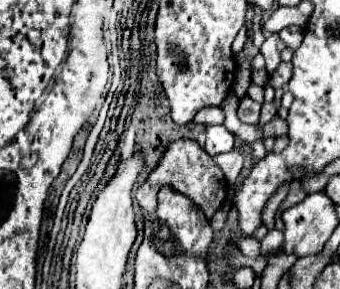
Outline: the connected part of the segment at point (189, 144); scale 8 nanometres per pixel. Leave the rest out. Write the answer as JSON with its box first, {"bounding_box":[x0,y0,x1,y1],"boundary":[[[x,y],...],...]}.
{"bounding_box":[135,139,227,219],"boundary":[[[175,139],[175,141],[171,141],[167,145],[165,153],[161,155],[161,159],[157,161],[155,169],[147,175],[145,183],[141,183],[135,189],[135,199],[147,213],[153,213],[153,209],[157,205],[157,191],[159,191],[161,185],[171,185],[173,189],[187,195],[191,201],[195,201],[203,209],[207,219],[211,219],[215,209],[221,207],[227,199],[227,179],[225,179],[223,171],[205,153],[205,147],[201,147],[193,139]]]}

